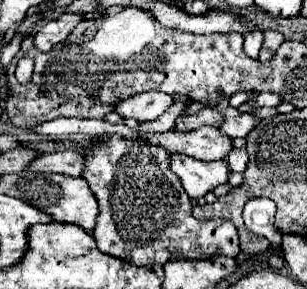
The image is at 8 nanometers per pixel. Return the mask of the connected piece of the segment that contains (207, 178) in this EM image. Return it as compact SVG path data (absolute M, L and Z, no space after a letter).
M179 153L171 155L169 169L181 179L183 189L191 199L201 199L205 193L225 183L229 177L227 161L201 161Z

